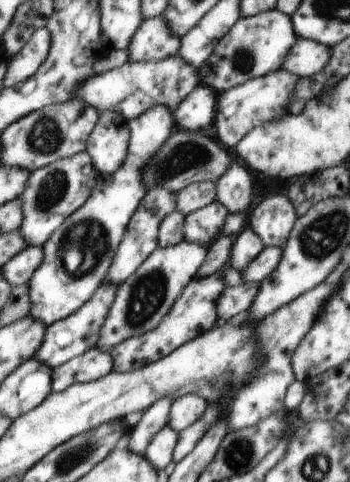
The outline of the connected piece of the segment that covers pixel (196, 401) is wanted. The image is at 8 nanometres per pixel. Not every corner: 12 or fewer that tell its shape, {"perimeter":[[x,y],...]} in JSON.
{"perimeter":[[197,394],[173,400],[167,425],[180,434],[204,414]]}

